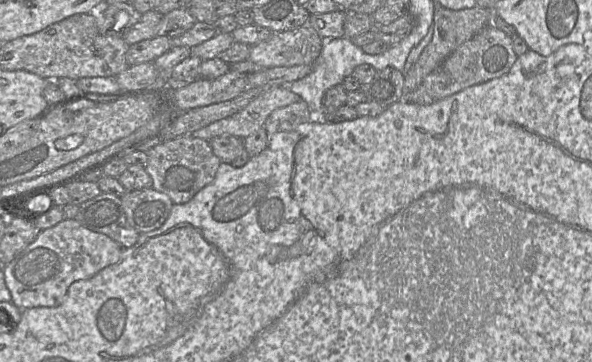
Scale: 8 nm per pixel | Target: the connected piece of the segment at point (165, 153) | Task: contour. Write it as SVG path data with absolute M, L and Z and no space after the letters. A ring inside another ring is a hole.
M193 136L163 141L147 153L148 161L145 168L153 180L152 188L168 195L174 204L187 203L210 184L222 163L213 152L210 141Z

